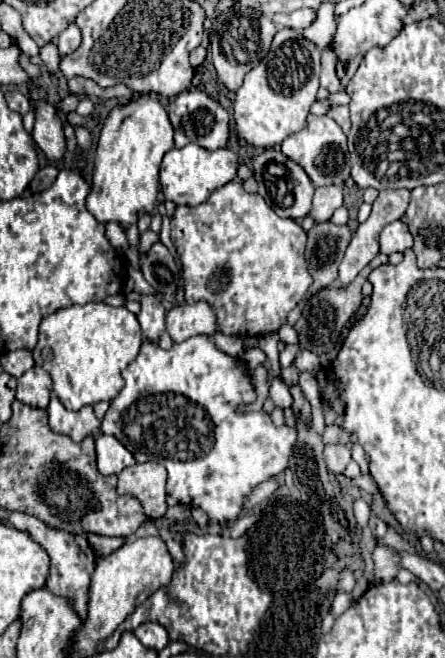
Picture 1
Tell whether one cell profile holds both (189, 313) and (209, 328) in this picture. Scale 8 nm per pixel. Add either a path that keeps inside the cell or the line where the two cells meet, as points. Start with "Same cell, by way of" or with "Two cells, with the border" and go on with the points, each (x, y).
Same cell, by way of (206, 322)

